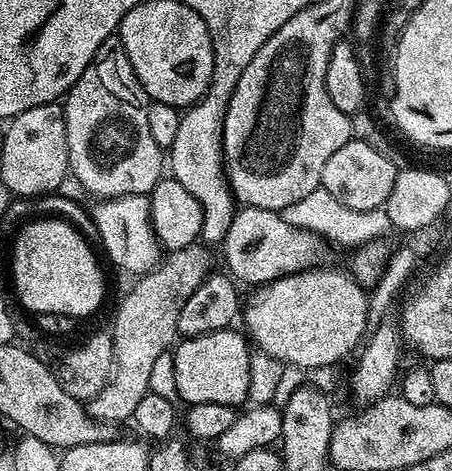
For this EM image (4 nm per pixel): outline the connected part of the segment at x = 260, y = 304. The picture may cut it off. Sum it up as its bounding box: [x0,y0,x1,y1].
[244,267,372,369]

